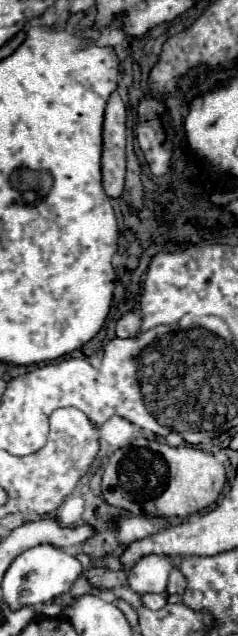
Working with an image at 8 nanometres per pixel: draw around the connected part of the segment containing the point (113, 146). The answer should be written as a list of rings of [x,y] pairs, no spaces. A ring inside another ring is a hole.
[[[118,92],[108,100],[104,116],[104,152],[102,152],[102,182],[110,198],[120,198],[124,192],[126,174],[126,106]]]

